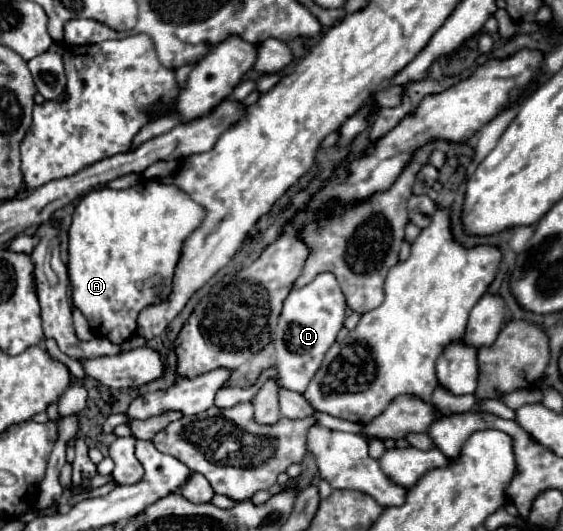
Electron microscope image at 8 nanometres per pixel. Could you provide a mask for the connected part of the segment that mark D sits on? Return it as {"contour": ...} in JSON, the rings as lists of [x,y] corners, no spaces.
{"contour":[[[329,272],[319,274],[313,282],[303,288],[293,288],[283,302],[283,310],[273,334],[275,366],[279,370],[279,382],[293,392],[303,394],[317,374],[325,352],[335,342],[345,322],[345,296],[337,284],[337,278]]]}

